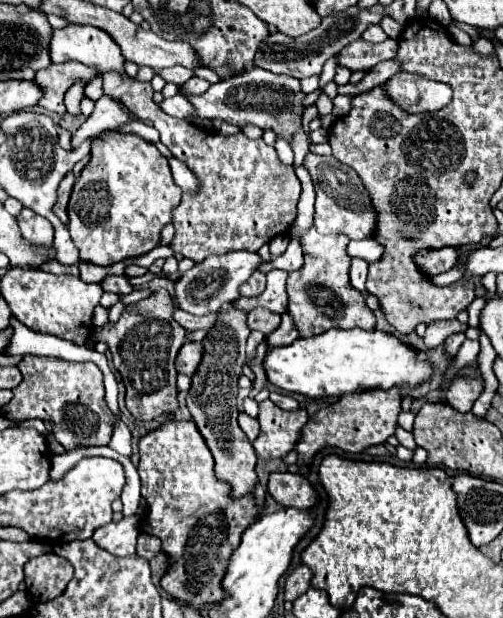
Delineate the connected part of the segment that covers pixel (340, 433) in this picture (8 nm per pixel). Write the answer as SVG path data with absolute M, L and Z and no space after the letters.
M364 391L362 395L346 395L346 399L338 399L330 407L320 409L306 427L302 429L302 437L296 445L298 465L308 465L312 455L316 455L322 447L338 447L342 451L360 453L364 447L386 443L390 435L394 435L396 419L400 413L400 391Z

